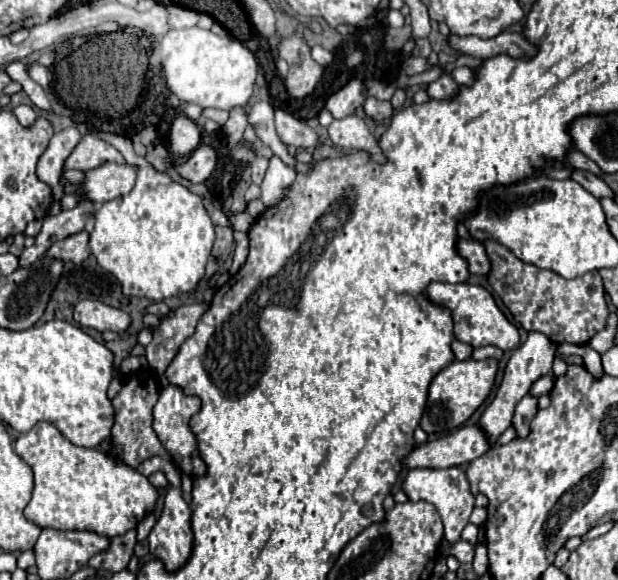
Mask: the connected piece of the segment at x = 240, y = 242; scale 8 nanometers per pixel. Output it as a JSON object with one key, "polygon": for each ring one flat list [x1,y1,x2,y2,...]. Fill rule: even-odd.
{"polygon":[[234,232,234,238,236,238,236,250,234,250,234,262,230,266,230,274,236,274,248,258,248,234]]}

